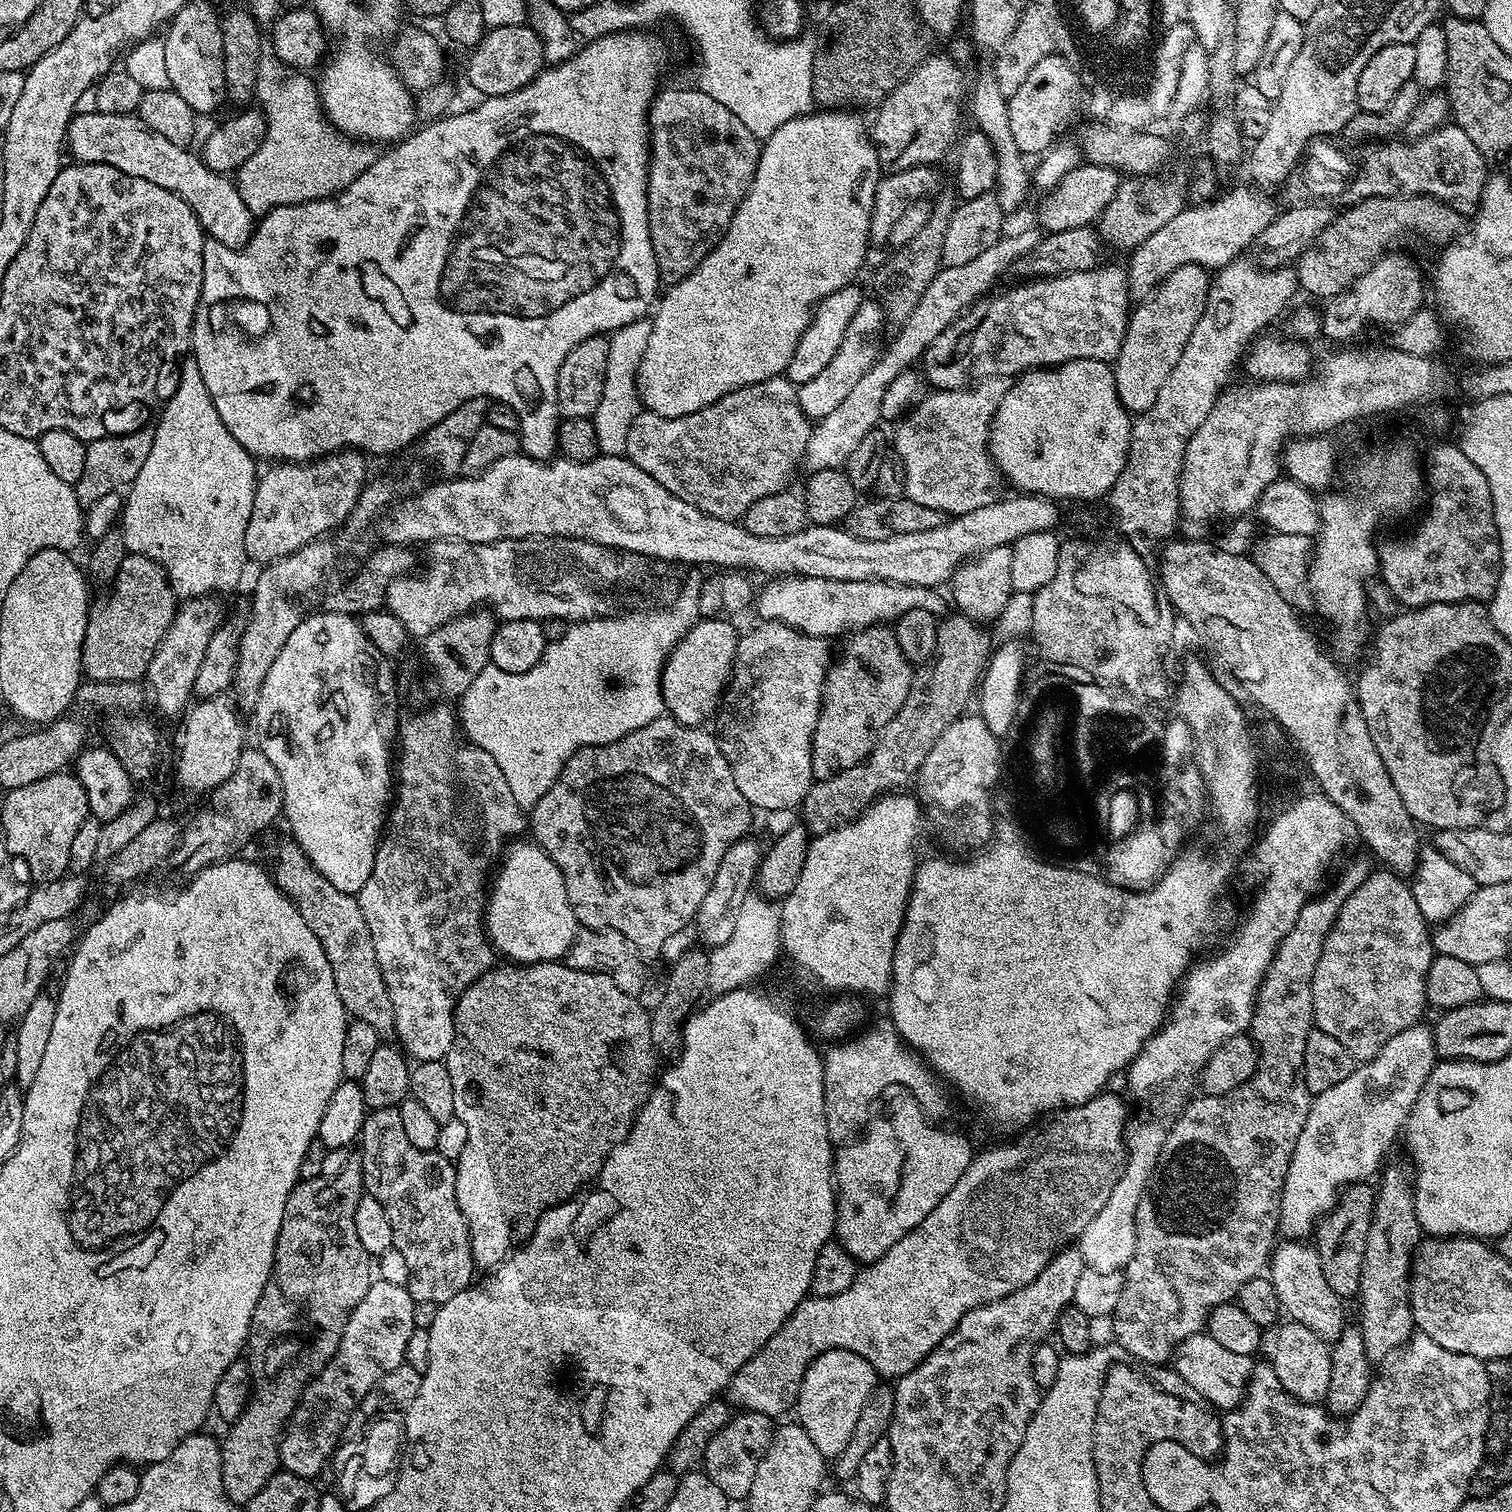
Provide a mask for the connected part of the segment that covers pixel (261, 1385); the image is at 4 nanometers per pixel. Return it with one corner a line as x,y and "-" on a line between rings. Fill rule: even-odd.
338,1170
324,1176
316,1176
313,1180
301,1179
290,1190
290,1198
286,1198
286,1210
282,1214
282,1230
278,1230
278,1242
274,1250
274,1262
270,1270
270,1278
262,1290
262,1298
258,1298
258,1306
254,1306
254,1318
250,1322
248,1342
246,1345
246,1367
252,1384
252,1400
248,1409
236,1420
236,1425
228,1432
228,1437
220,1444
222,1458
222,1486
224,1495
233,1505
247,1504
266,1482
280,1468
280,1442
284,1434
284,1425
292,1417
304,1387
317,1376
334,1358
338,1346
342,1342
342,1334
346,1330
346,1322
350,1314
354,1314
354,1306
366,1298
366,1290
370,1290
374,1273
373,1261
368,1252
362,1250
362,1242
358,1240
326,1240
320,1236
320,1226
326,1226
346,1214
350,1210
340,1212
340,1200
348,1196
352,1202
360,1198
359,1194
344,1194
342,1180
336,1182
-
346,1242
346,1248
338,1248
336,1244

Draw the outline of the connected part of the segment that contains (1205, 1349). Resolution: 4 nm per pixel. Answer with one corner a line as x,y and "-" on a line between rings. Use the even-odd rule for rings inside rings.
1207,1334
1186,1338
1186,1342
1176,1347
1170,1361
1171,1367
1183,1381
1190,1382
1190,1386
1198,1390
1201,1401
1216,1410
1235,1408
1239,1404
1244,1396
1244,1388
1248,1384
1253,1363
1252,1356
1234,1354

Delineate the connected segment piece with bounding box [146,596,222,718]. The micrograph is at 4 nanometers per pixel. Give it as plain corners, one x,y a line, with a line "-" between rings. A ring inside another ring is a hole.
197,596
194,600
183,601
177,607
176,617
170,622
158,650
154,650
154,658
150,658
146,692
150,697
150,704
164,716
183,717
193,699
195,678
201,669
210,638
222,621
220,604
216,600
219,599
212,596

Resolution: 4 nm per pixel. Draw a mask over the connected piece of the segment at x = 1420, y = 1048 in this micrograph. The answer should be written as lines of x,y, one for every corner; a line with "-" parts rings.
1421,1022
1402,1030
1402,1034
1394,1034
1394,1038
1390,1038
1390,1042
1386,1042
1386,1046
1382,1046
1374,1058
1353,1067
1351,1074
1342,1078
1338,1086
1315,1093
1280,1191
1278,1232
1281,1237
1292,1242
1311,1237
1320,1217
1328,1215
1348,1185
1367,1181
1377,1175
1385,1161
1384,1154
1401,1135
1426,1078
1438,1063
1432,1028
1426,1024

